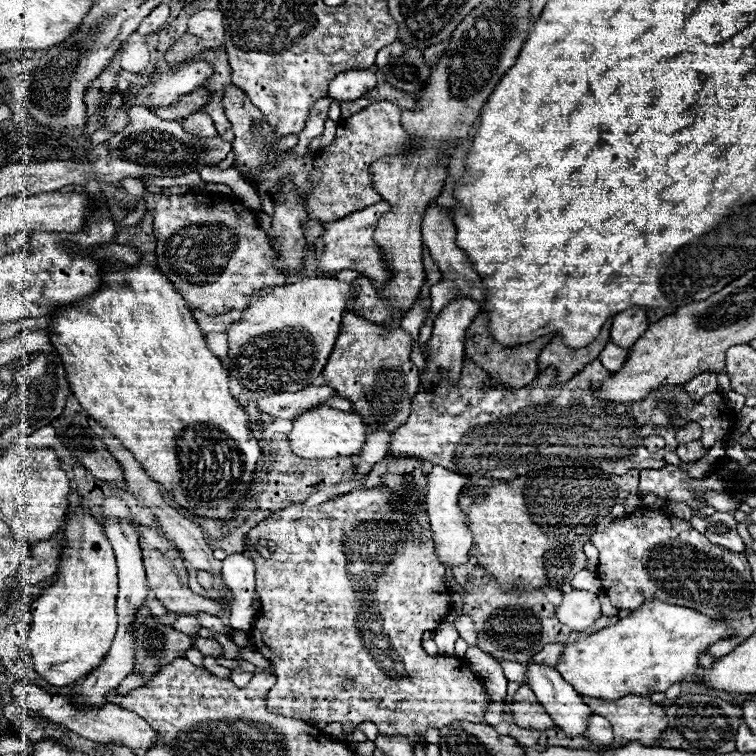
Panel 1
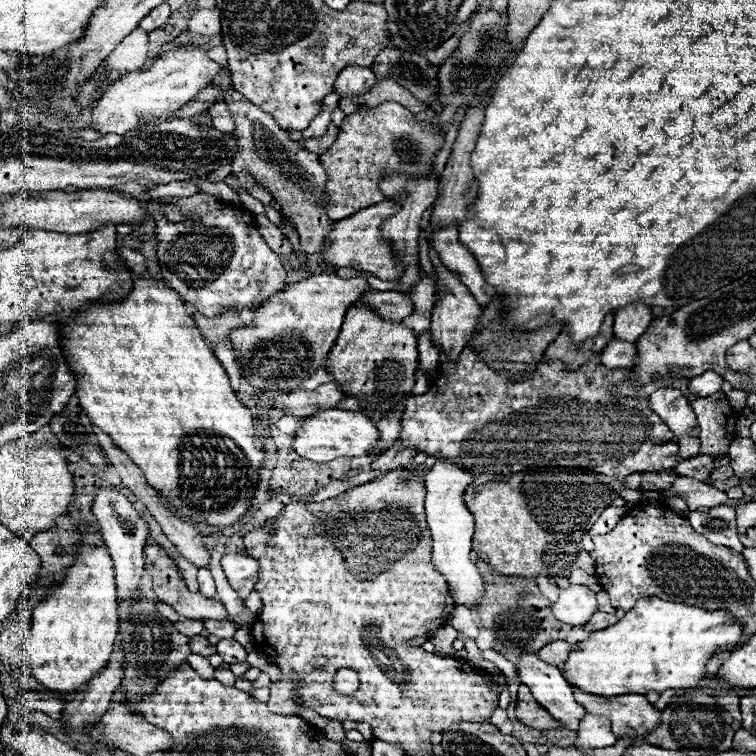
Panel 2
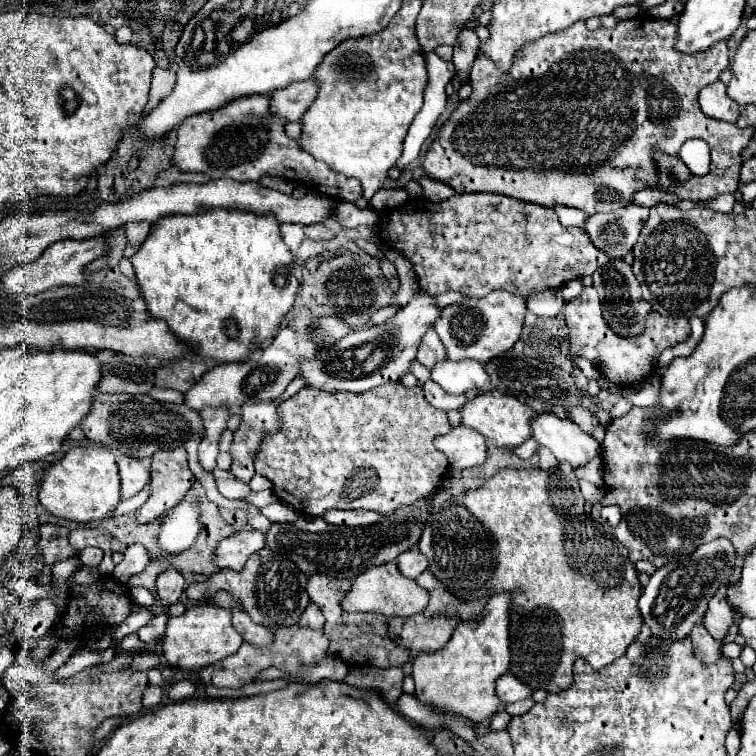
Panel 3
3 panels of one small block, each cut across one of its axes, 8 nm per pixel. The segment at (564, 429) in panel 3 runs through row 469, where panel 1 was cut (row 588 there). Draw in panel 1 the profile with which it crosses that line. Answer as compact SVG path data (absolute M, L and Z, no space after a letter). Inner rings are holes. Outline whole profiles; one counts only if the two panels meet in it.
M576 588L562 594L562 604L556 608L558 620L570 626L574 632L586 632L600 614L598 596Z

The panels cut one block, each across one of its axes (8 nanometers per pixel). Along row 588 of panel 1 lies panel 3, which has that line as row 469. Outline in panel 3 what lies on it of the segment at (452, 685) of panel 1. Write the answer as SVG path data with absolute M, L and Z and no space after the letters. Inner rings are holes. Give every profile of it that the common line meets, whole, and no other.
M388 382L364 394L324 392L306 386L292 398L280 402L280 430L264 438L254 462L256 472L272 482L280 502L292 506L298 514L322 516L326 510L376 510L384 516L400 506L410 506L436 490L448 470L446 456L436 450L434 438L450 432L446 412L430 406L422 388L404 388L400 382Z

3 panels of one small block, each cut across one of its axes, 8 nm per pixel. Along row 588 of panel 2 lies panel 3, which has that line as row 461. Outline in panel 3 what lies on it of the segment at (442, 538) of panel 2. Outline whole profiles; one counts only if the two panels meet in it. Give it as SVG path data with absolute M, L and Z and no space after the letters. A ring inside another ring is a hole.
M456 426L448 434L436 438L436 448L446 454L452 468L464 470L480 466L486 460L486 440L482 434L466 426Z

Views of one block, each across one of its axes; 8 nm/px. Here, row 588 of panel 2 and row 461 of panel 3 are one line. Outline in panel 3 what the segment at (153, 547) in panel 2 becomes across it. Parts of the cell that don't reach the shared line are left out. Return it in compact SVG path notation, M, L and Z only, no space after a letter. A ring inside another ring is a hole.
M186 448L156 452L152 462L152 494L138 510L138 520L150 522L166 514L172 506L182 502L194 482Z

